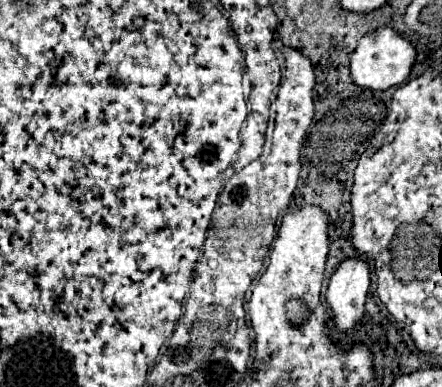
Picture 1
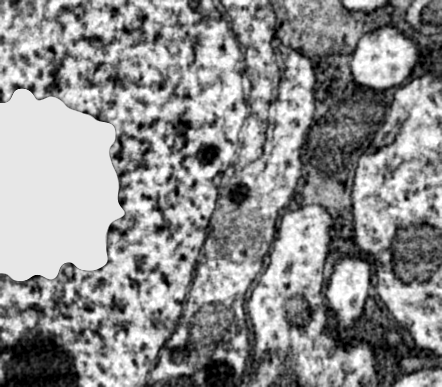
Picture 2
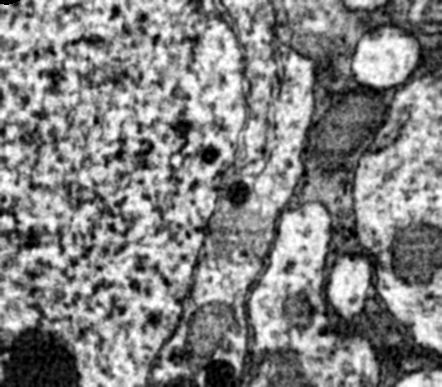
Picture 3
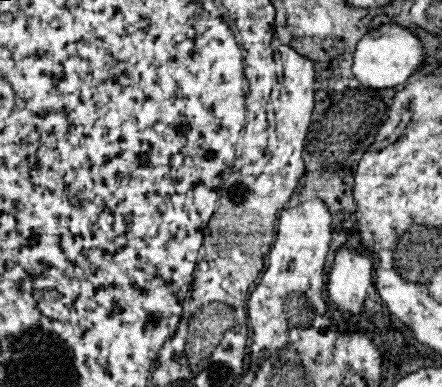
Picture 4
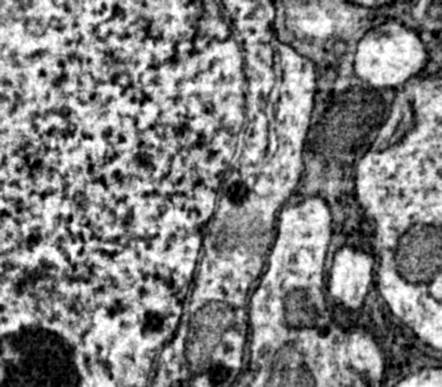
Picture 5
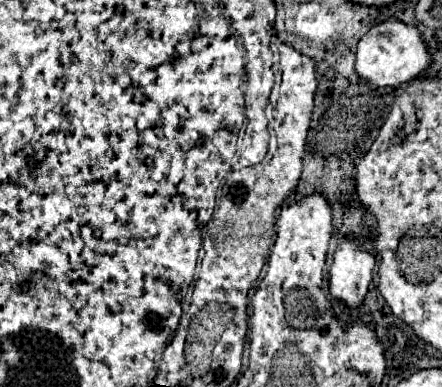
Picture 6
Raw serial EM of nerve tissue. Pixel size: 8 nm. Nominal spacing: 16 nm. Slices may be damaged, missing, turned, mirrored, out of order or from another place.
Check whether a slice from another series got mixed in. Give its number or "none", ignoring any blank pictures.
none

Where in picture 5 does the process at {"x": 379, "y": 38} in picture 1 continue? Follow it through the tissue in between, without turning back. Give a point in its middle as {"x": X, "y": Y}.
{"x": 388, "y": 55}

